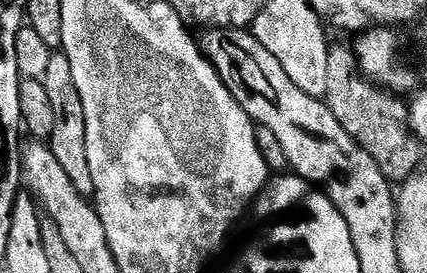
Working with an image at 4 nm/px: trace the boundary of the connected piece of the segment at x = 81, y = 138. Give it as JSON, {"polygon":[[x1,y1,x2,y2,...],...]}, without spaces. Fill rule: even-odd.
{"polygon":[[54,51,51,55,51,64,47,66,47,72,41,76,40,81,47,90,49,102,52,104,55,114,55,131,51,131,48,146,59,162,59,167,67,171,67,179,75,183,75,191,79,191,82,197,92,198,95,191,95,179,91,179,91,167,87,167,87,115,83,115,83,99,79,99,79,87,75,87,75,75,71,72,71,63,63,51]]}

